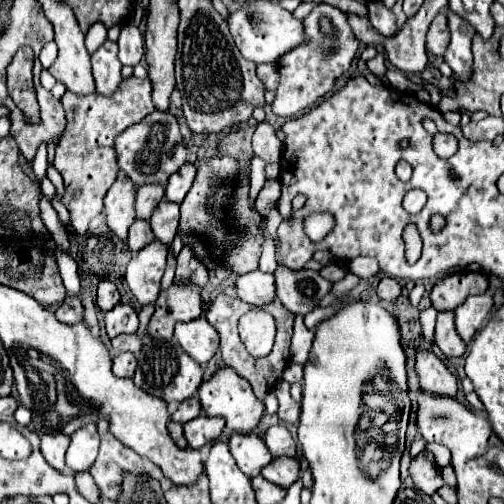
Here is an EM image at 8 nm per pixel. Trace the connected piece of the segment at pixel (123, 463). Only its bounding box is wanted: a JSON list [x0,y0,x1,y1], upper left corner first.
[89,419,173,499]

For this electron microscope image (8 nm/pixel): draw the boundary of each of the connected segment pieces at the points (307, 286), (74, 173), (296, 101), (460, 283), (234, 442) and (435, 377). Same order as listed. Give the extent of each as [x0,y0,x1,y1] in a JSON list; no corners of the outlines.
[[275,267,331,315],[55,77,155,235],[271,3,359,119],[431,271,487,311],[229,433,273,477],[415,347,459,397]]

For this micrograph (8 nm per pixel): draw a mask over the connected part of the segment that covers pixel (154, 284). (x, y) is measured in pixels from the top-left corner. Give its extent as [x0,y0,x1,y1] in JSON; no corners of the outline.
[125,239,167,305]

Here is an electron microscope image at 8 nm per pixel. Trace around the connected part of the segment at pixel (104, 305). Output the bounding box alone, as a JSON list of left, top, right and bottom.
[97,281,119,313]

